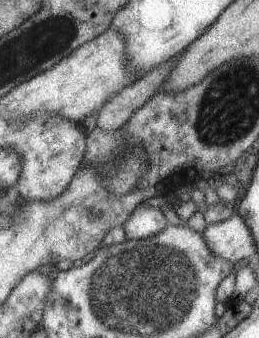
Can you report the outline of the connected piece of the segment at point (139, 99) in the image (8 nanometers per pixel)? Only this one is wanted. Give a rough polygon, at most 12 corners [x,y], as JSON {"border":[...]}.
{"border":[[175,58],[125,85],[97,110],[113,132],[157,92]]}

